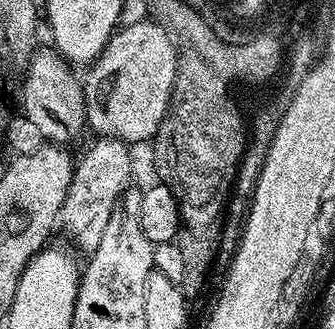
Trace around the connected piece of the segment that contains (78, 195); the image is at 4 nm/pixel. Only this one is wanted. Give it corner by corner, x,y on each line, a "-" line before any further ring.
100,137
95,141
97,143
75,164
58,220
59,226
64,226
65,233
72,238
73,245
84,251
85,256
92,255
94,249
98,249
102,232
106,229
106,221
110,221
112,208
119,204
129,186
128,178
132,175
129,144
115,137

